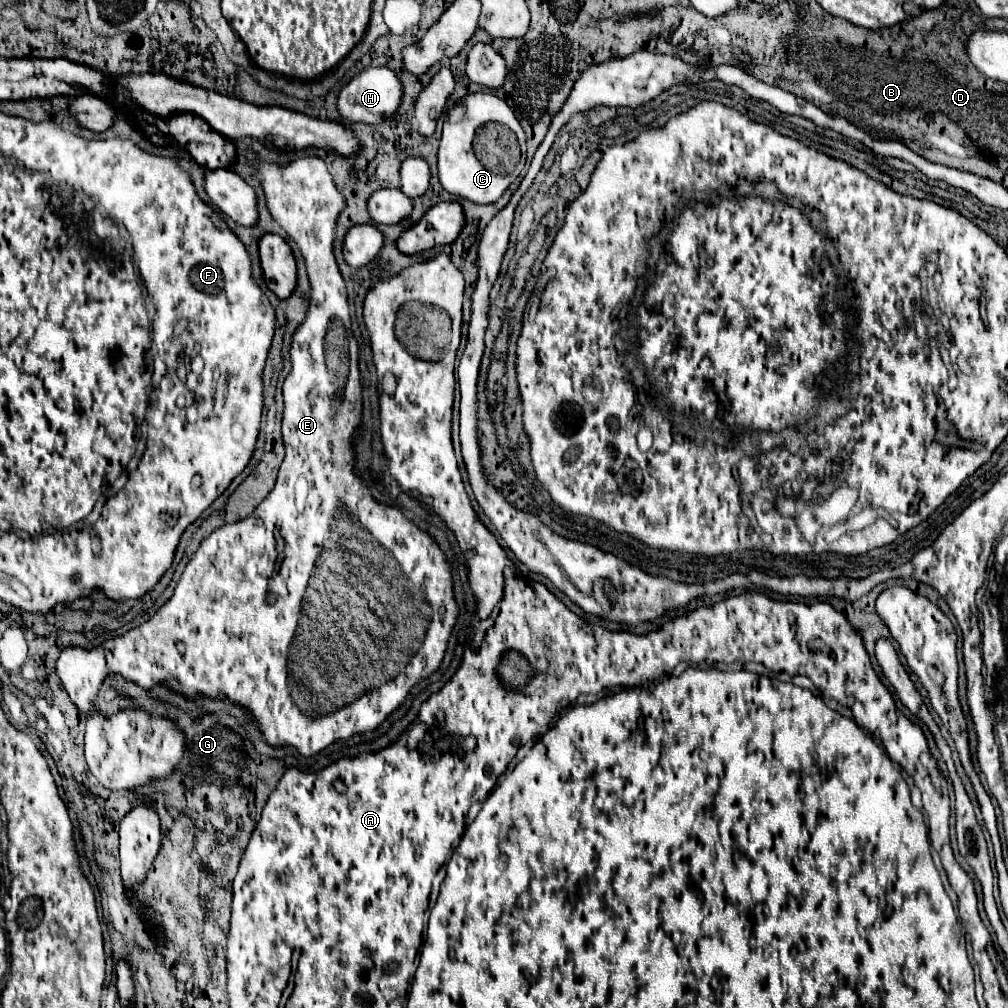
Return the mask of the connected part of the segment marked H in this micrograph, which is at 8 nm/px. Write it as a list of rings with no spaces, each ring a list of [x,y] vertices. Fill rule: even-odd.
[[[367,67],[355,79],[351,79],[349,85],[341,89],[337,105],[341,111],[341,119],[347,119],[351,123],[355,121],[381,123],[399,109],[401,97],[403,97],[403,83],[395,75],[395,71],[391,71],[389,67]]]

